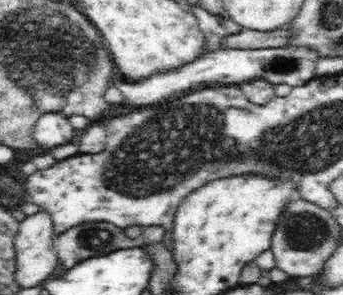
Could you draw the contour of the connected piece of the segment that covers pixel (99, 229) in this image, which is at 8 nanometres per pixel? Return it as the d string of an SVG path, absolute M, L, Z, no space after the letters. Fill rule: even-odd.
M103 222L81 224L65 235L57 236L52 245L58 262L68 269L87 258L133 248L133 242L125 237L123 229Z

